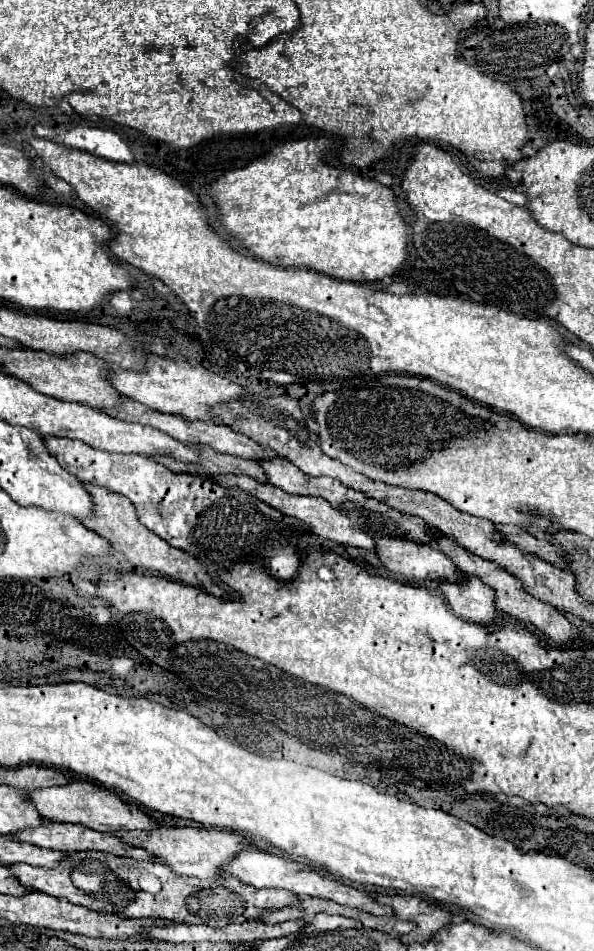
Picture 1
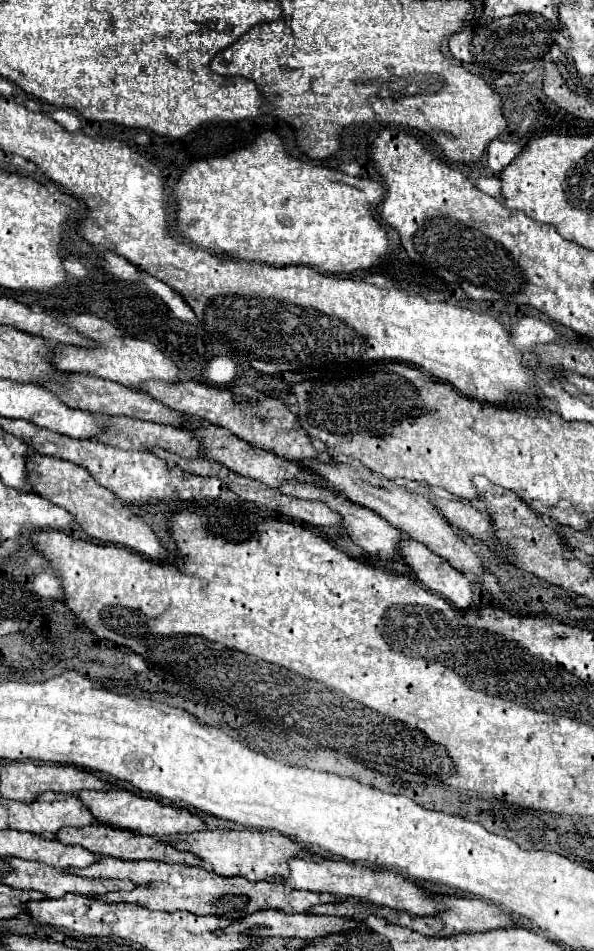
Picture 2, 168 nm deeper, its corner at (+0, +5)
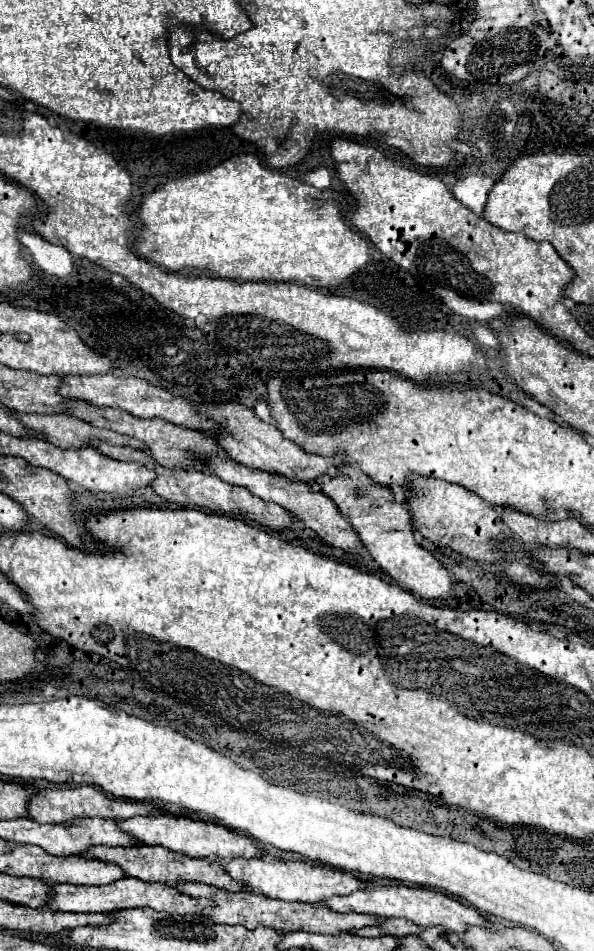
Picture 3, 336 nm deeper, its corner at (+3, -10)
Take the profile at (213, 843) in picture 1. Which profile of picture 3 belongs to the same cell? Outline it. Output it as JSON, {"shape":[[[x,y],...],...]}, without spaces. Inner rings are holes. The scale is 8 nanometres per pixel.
{"shape":[[[232,858],[230,862],[224,862],[222,868],[236,880],[242,882],[244,886],[250,886],[252,892],[264,894],[270,898],[278,900],[306,900],[306,902],[322,902],[328,896],[334,894],[348,894],[354,892],[356,888],[362,888],[362,880],[356,876],[336,870],[336,868],[326,868],[326,866],[316,866],[308,862],[292,862],[292,860],[264,860],[264,858]],[[282,896],[310,896],[310,898],[282,898]]]}

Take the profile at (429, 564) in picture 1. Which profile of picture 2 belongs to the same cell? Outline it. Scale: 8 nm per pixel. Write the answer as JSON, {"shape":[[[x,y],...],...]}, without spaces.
{"shape":[[[289,481],[287,485],[281,485],[279,487],[281,493],[285,495],[293,495],[293,497],[299,497],[299,499],[315,499],[315,501],[323,501],[325,505],[329,505],[335,513],[339,513],[341,521],[343,521],[343,529],[345,533],[353,539],[355,545],[363,547],[365,551],[369,553],[375,553],[383,559],[393,559],[393,557],[399,557],[397,555],[397,543],[399,543],[399,529],[395,529],[393,525],[389,525],[387,521],[383,521],[383,517],[379,517],[377,513],[373,513],[371,509],[367,507],[361,507],[349,499],[345,499],[341,493],[337,493],[335,489],[329,489],[329,487],[321,487],[321,485],[299,485],[299,481]]]}

